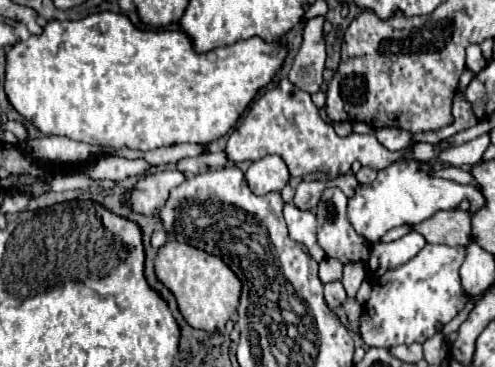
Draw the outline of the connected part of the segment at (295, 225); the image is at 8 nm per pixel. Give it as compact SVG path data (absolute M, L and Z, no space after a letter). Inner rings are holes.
M286 202L284 204L284 218L288 224L290 238L304 244L308 248L310 256L316 262L322 262L326 258L326 254L316 242L316 216L312 212L304 212L304 210L296 208L292 202Z

